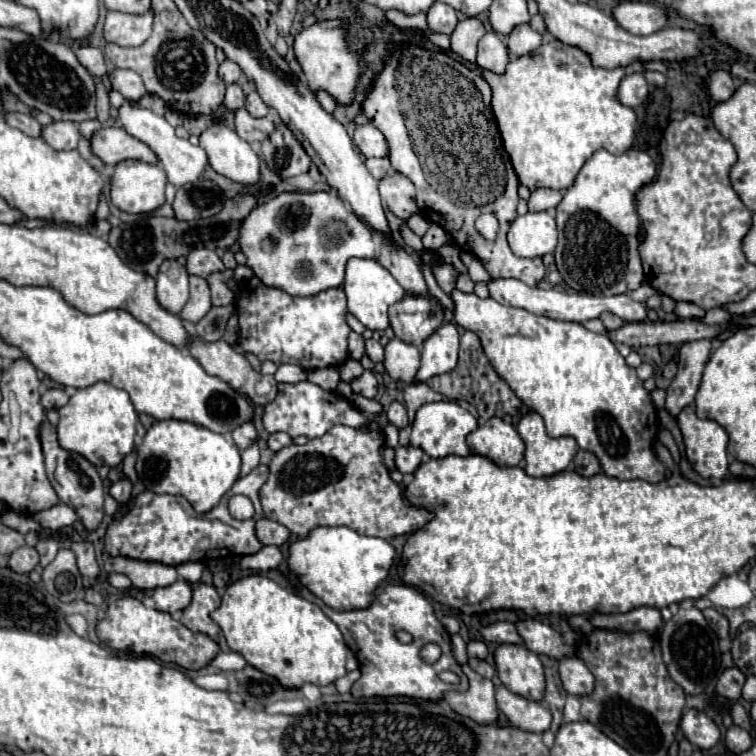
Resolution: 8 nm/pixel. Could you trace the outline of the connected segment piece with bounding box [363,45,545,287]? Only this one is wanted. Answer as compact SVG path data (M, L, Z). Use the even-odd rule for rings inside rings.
M403 45L379 73L371 93L363 103L363 113L369 117L371 125L375 125L385 135L389 143L389 159L395 171L403 173L415 183L415 201L419 213L427 221L439 223L459 249L477 255L483 267L495 279L519 279L533 287L545 277L545 265L539 257L517 257L507 245L507 229L517 217L519 179L497 129L491 109L491 87L475 65L455 59L443 51L435 51L433 59L429 49L419 45ZM423 171L427 175L423 175ZM433 173L435 187L427 183L427 177L431 175L433 179ZM449 197L497 199L495 203L487 203L483 207L465 207L451 203ZM481 213L495 213L499 219L499 235L495 241L483 239L475 229L475 217Z

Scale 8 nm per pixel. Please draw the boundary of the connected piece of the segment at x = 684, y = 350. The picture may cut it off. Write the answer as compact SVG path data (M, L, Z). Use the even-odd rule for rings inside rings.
M699 339L689 341L679 347L679 363L677 363L677 375L671 381L667 389L667 401L665 409L675 417L685 405L691 405L695 401L695 393L701 383L703 367L711 353L711 341Z

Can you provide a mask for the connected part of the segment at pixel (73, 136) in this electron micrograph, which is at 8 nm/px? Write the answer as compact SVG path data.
M55 121L49 127L43 127L41 139L53 149L77 149L79 131L71 121Z

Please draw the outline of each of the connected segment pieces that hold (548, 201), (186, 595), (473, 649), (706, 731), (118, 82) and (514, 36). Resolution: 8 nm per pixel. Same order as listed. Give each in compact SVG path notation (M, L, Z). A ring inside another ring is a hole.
M539 187L529 197L529 211L553 211L563 199L561 191Z
M177 579L173 585L157 587L153 591L153 601L157 611L173 615L191 603L191 585L185 579Z
M471 641L467 643L467 655L469 657L477 657L477 659L485 659L487 657L487 645L483 641Z
M685 709L679 723L683 735L699 749L711 749L719 741L719 729L711 717L699 709Z
M129 69L111 71L109 81L111 81L113 89L117 89L125 99L131 99L131 101L137 101L139 97L143 97L147 93L141 77L135 71L129 71Z
M519 25L509 33L507 47L509 47L511 55L515 55L515 57L535 51L539 45L541 45L541 35L535 33L529 25Z

